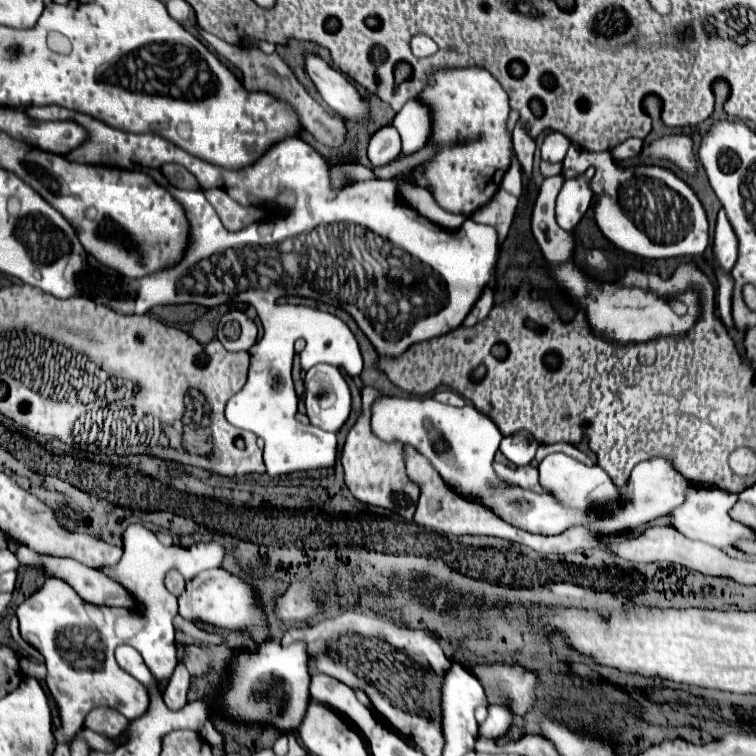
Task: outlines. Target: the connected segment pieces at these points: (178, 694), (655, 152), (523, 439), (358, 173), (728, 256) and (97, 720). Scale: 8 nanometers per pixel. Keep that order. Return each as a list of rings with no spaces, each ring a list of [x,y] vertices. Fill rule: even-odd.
[[[180,665],[174,669],[174,675],[170,677],[170,681],[164,687],[164,703],[170,709],[182,709],[186,705],[186,693],[188,693],[188,685],[190,685],[190,673]]]
[[[686,135],[662,137],[662,139],[654,141],[650,147],[646,147],[644,155],[652,157],[652,159],[668,159],[668,161],[676,163],[680,169],[684,169],[690,175],[696,171],[692,139],[686,137]]]
[[[518,431],[510,437],[504,437],[500,443],[502,455],[514,465],[528,465],[534,459],[536,449],[538,449],[538,441],[526,431]]]
[[[338,164],[332,167],[330,172],[331,183],[336,189],[350,183],[374,179],[370,168],[360,164]]]
[[[724,209],[718,211],[716,217],[716,229],[714,229],[714,241],[712,241],[712,249],[714,249],[714,257],[720,265],[722,271],[730,271],[736,263],[736,255],[738,255],[738,239],[726,219]]]
[[[108,707],[92,709],[86,717],[86,723],[84,723],[86,729],[92,729],[96,733],[102,733],[102,735],[108,735],[114,739],[124,731],[126,725],[128,725],[128,719],[122,717],[118,711],[108,709]]]

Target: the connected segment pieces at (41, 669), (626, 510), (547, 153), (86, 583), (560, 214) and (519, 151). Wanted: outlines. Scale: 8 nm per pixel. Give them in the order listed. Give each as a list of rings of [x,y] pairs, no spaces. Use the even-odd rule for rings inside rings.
[[[22,658],[20,665],[23,675],[36,678],[39,682],[43,682],[45,680],[47,673],[45,663],[31,664],[29,668],[29,661],[26,661],[26,658]]]
[[[552,453],[544,457],[538,469],[540,469],[540,485],[546,491],[550,491],[550,495],[556,497],[556,501],[576,511],[600,513],[596,521],[582,523],[584,529],[600,535],[614,535],[620,531],[628,531],[648,521],[654,521],[662,515],[668,515],[672,509],[676,509],[686,501],[688,487],[692,487],[692,481],[684,479],[684,475],[680,475],[674,463],[666,457],[652,457],[648,461],[640,461],[624,487],[616,487],[598,465],[588,467],[564,453]]]
[[[548,133],[544,143],[542,143],[542,161],[548,161],[548,163],[560,163],[564,157],[566,157],[566,151],[570,147],[570,141],[562,135],[562,133]]]
[[[18,545],[16,547],[16,557],[20,561],[20,565],[42,565],[42,569],[46,569],[52,577],[60,577],[64,581],[68,581],[72,587],[76,587],[76,593],[88,601],[88,603],[94,603],[94,605],[108,605],[108,607],[126,607],[126,609],[136,609],[136,601],[134,597],[122,587],[118,585],[116,581],[112,581],[110,577],[98,573],[96,569],[90,569],[74,559],[68,559],[68,557],[46,557],[46,555],[38,555],[36,551],[28,549],[28,547],[22,547]]]
[[[586,171],[580,175],[580,179],[564,181],[556,197],[556,223],[568,233],[574,231],[592,203],[592,191],[588,185],[588,179],[592,179],[592,175],[592,171]]]
[[[520,121],[516,123],[512,135],[514,135],[516,157],[520,159],[524,173],[530,177],[532,175],[532,157],[534,157],[534,139],[524,131],[524,127],[522,127]]]

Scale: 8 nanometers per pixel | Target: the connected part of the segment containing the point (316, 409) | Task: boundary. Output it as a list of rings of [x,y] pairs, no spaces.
[[[318,363],[306,371],[306,415],[312,425],[338,433],[348,421],[352,397],[338,367]]]

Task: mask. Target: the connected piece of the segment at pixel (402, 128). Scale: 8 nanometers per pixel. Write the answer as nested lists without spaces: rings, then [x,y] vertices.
[[[410,99],[406,103],[406,107],[400,113],[396,113],[394,125],[400,131],[404,153],[420,151],[426,145],[426,139],[428,139],[430,127],[432,127],[428,109],[416,99]]]

